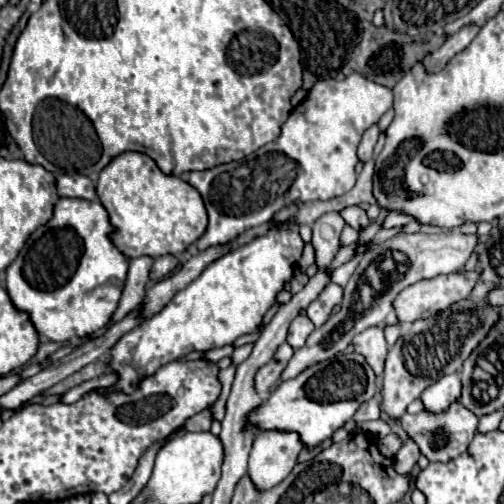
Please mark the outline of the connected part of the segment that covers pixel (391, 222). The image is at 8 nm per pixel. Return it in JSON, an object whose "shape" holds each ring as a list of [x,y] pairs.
{"shape":[[[400,211],[391,212],[383,223],[383,228],[390,229],[396,226],[403,226],[413,220],[413,217],[406,215]]]}

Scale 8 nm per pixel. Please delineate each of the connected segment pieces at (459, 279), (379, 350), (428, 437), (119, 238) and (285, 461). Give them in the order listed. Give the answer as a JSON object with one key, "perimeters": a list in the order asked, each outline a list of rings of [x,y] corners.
{"perimeters":[[[[458,271],[458,273],[450,273],[450,275],[438,275],[438,277],[432,277],[432,279],[424,279],[424,281],[418,281],[414,285],[410,285],[408,289],[404,289],[396,301],[394,301],[394,309],[396,309],[396,315],[398,315],[398,321],[400,323],[412,323],[416,319],[428,319],[430,315],[436,315],[448,307],[452,307],[454,303],[466,299],[472,289],[476,287],[476,283],[480,281],[480,271]]],[[[368,327],[366,331],[360,331],[354,341],[352,341],[356,353],[362,353],[368,361],[368,365],[372,365],[372,369],[376,371],[378,379],[382,375],[384,369],[384,357],[388,353],[386,347],[386,339],[384,339],[384,327]]],[[[460,401],[452,403],[446,411],[440,411],[440,413],[432,413],[432,411],[420,411],[414,415],[404,413],[400,421],[402,421],[402,429],[406,431],[406,435],[416,441],[416,445],[420,447],[420,453],[428,461],[450,461],[458,457],[460,453],[468,449],[478,429],[478,415],[466,409]]],[[[120,153],[98,175],[96,193],[116,227],[114,243],[128,257],[178,255],[206,229],[208,217],[200,193],[186,181],[166,175],[144,153]]],[[[260,431],[248,461],[248,475],[258,489],[278,485],[294,469],[304,443],[296,431]]]]}

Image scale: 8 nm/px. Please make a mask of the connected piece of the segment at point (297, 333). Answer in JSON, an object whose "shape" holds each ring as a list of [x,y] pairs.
{"shape":[[[298,315],[294,321],[292,321],[292,325],[290,325],[290,329],[288,329],[288,343],[294,347],[294,349],[300,349],[304,343],[306,343],[306,339],[308,339],[308,335],[314,331],[314,323],[306,317],[306,315]]]}

